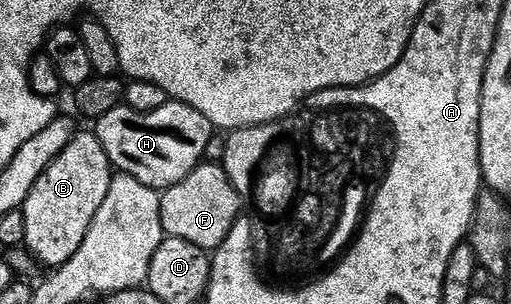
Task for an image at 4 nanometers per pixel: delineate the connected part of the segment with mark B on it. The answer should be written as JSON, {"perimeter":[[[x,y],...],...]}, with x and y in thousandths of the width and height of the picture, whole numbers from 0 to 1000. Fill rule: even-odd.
{"perimeter":[[[184,441],[147,444],[110,533],[78,572],[78,599],[63,612],[63,638],[55,638],[51,674],[39,688],[51,747],[49,813],[76,872],[92,868],[98,888],[115,882],[133,865],[149,822],[157,822],[180,743],[180,717],[188,717],[188,691],[196,691],[204,651],[211,651],[217,589],[211,507]]]}

